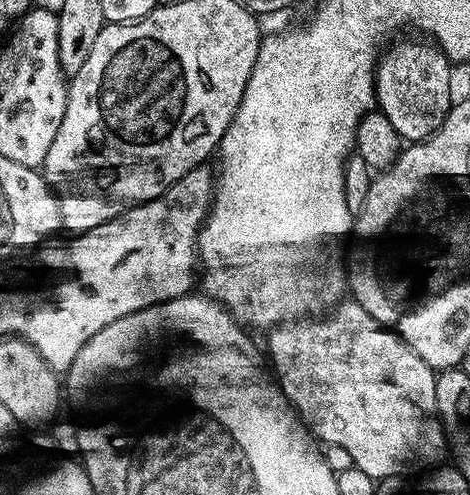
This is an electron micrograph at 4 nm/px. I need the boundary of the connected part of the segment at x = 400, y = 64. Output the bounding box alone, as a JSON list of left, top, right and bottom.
[375,39,453,143]

